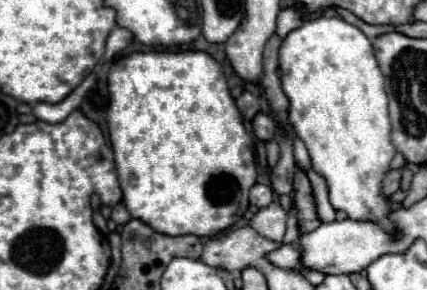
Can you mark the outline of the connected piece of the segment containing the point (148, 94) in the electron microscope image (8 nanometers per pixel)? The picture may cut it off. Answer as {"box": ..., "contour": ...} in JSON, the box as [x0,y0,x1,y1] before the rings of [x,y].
{"box":[107,50,257,238],"contour":[[[183,50],[183,52],[133,52],[121,60],[117,60],[111,66],[109,72],[109,104],[107,107],[108,136],[113,152],[115,152],[115,166],[123,190],[123,204],[129,210],[131,218],[143,220],[147,226],[151,226],[155,232],[167,234],[167,236],[201,236],[211,238],[229,226],[235,224],[237,210],[241,206],[241,200],[247,200],[251,186],[256,183],[257,168],[253,154],[254,142],[250,134],[247,134],[241,114],[235,106],[233,96],[229,94],[225,74],[221,66],[205,52],[195,50]]]}

